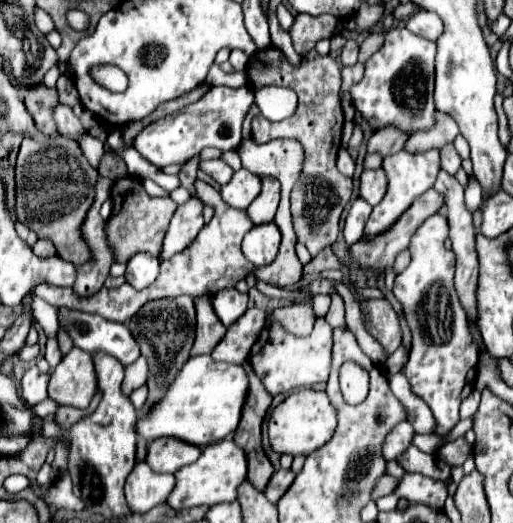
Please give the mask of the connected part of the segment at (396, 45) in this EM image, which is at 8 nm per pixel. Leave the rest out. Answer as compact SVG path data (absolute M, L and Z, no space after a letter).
M394 27L386 33L386 41L368 63L360 83L350 87L354 109L370 123L372 129L398 127L406 135L428 131L436 125L434 117L434 55L436 43L410 33L406 27Z

